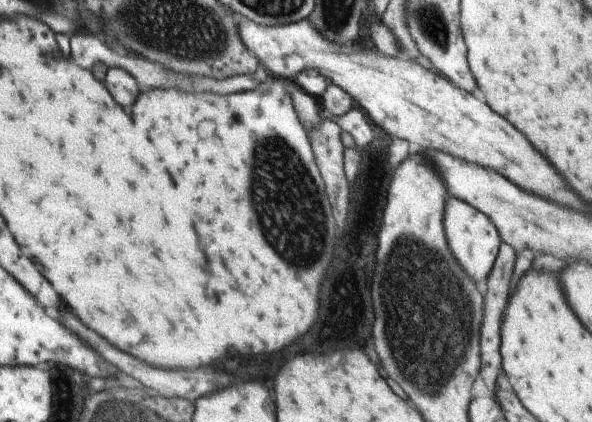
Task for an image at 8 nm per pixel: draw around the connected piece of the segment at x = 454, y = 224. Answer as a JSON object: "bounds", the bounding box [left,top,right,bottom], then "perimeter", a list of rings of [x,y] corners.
{"bounds":[444,195,501,282],"perimeter":[[[448,195],[446,206],[444,206],[444,234],[446,234],[448,248],[450,248],[452,256],[456,258],[456,262],[462,266],[462,270],[474,282],[484,280],[494,266],[501,244],[500,234],[498,234],[496,226],[492,224],[492,220],[486,214],[482,214],[480,210],[476,210],[472,204]]]}

